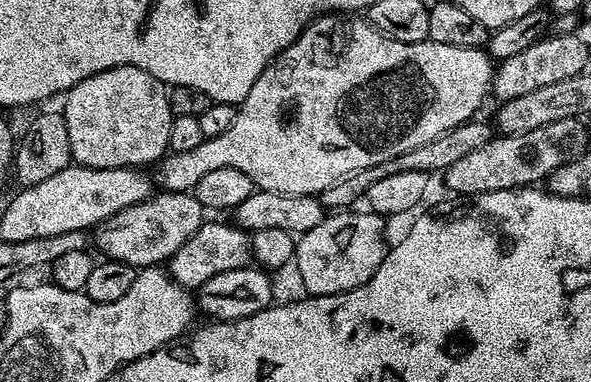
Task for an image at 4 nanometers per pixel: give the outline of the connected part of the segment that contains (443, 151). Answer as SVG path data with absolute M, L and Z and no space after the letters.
M472 119L437 135L437 139L429 139L429 143L421 143L421 147L413 147L413 151L405 151L385 163L377 163L373 167L365 167L356 173L350 173L347 177L342 177L337 183L333 183L323 194L321 200L324 210L327 211L347 211L352 208L355 200L366 198L369 187L373 183L385 179L385 175L397 175L397 171L421 171L428 175L442 174L445 169L453 166L460 158L472 153L477 148L489 143L493 138L493 125L487 121Z

